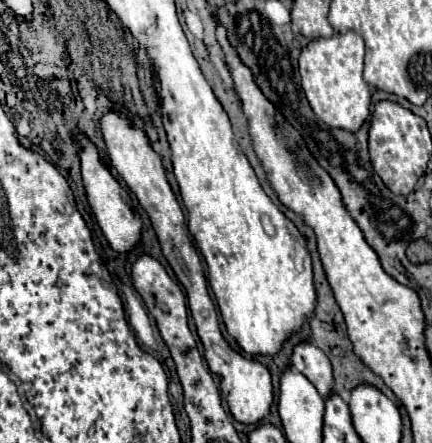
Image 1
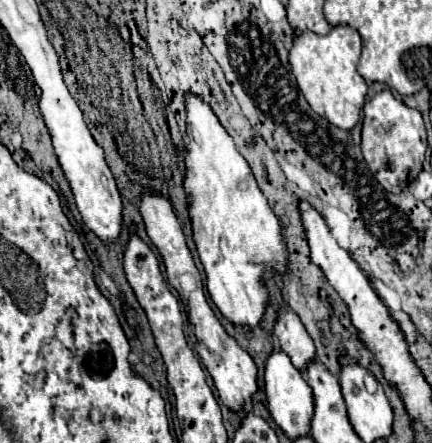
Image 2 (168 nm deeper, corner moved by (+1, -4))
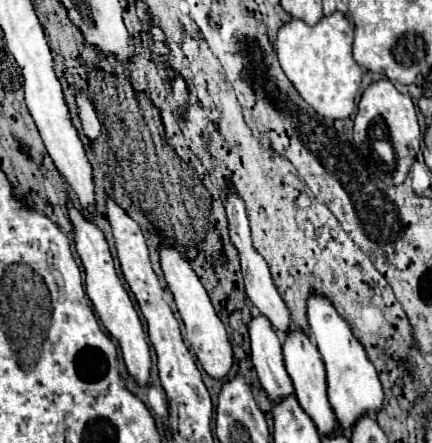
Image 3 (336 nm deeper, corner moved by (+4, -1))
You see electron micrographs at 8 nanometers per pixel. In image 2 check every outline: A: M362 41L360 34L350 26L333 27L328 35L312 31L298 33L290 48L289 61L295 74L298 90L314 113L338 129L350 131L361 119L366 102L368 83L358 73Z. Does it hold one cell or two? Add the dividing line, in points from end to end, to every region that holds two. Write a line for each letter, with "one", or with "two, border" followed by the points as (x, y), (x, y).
A: one

